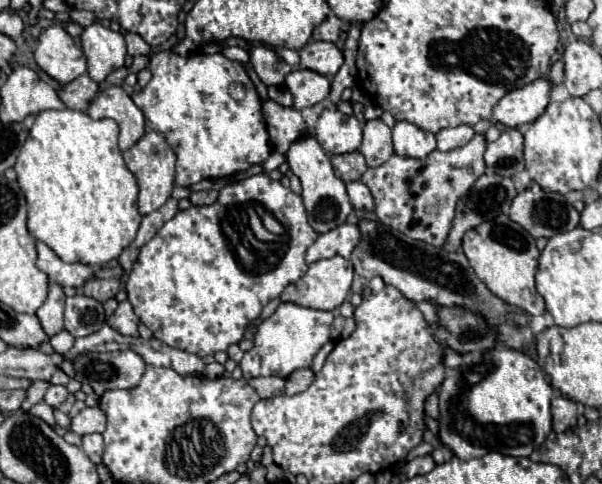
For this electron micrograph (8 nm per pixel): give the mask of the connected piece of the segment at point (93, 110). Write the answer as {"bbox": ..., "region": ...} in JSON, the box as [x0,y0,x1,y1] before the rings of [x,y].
{"bbox":[86,87,144,151],"region":[[[108,87],[100,91],[88,105],[86,111],[92,119],[110,117],[120,125],[118,145],[122,151],[132,147],[144,135],[144,115],[134,105],[130,95],[122,87]]]}

